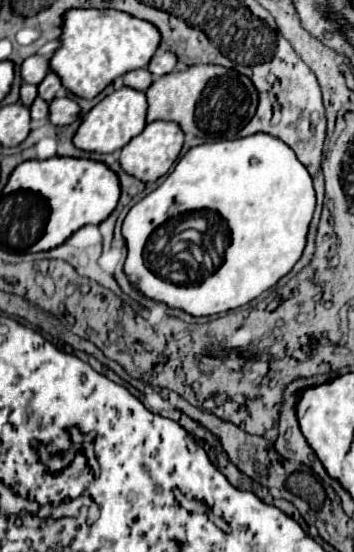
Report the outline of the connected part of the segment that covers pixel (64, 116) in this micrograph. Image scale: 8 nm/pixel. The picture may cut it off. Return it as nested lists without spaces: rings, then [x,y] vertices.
[[[55,97],[49,103],[49,121],[53,125],[69,125],[79,115],[79,105],[69,97]]]

